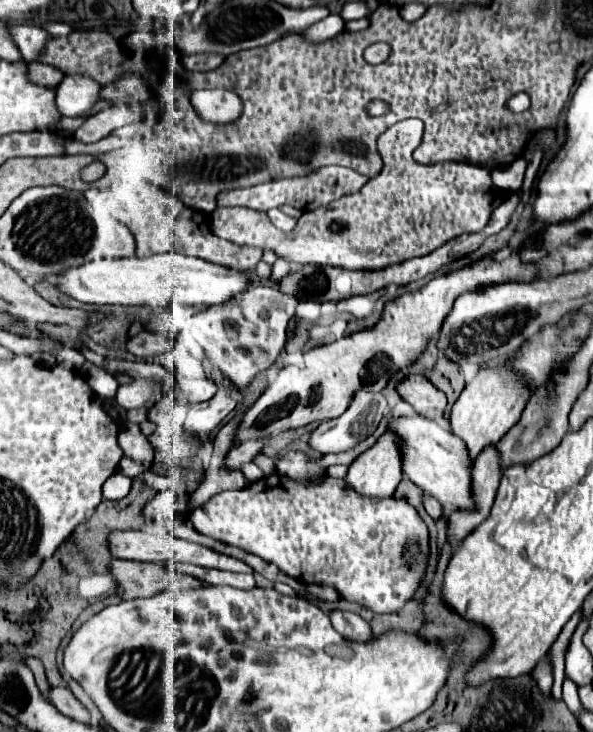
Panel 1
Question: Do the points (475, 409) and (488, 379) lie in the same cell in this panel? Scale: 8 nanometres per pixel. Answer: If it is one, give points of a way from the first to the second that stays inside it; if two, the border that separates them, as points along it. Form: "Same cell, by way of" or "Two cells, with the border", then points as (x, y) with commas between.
Same cell, by way of (493, 397)

